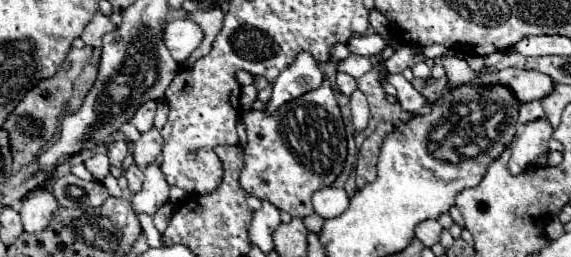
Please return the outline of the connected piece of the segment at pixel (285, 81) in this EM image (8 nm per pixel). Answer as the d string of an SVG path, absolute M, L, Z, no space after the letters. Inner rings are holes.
M302 52L294 64L290 64L290 68L286 68L284 72L280 72L280 76L276 78L274 86L272 86L272 96L266 102L264 112L266 114L274 114L282 104L318 88L322 84L322 70L320 66L312 60L310 54Z

